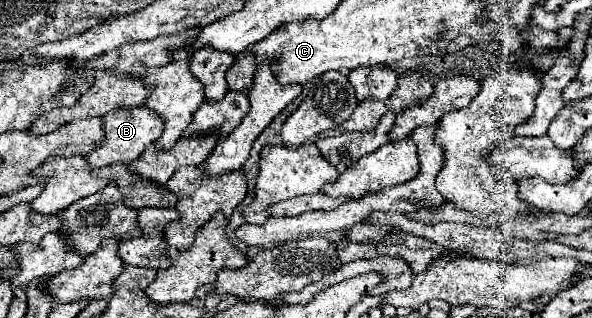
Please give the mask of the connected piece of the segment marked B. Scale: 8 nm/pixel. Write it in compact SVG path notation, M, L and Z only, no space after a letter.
M141 105L137 109L115 109L115 111L109 111L107 115L103 115L103 131L105 131L105 137L103 137L101 145L97 145L93 151L89 151L85 155L85 161L89 163L91 169L109 167L115 163L131 165L161 135L163 123L161 123L161 119L157 119L157 115L153 115L147 107Z

